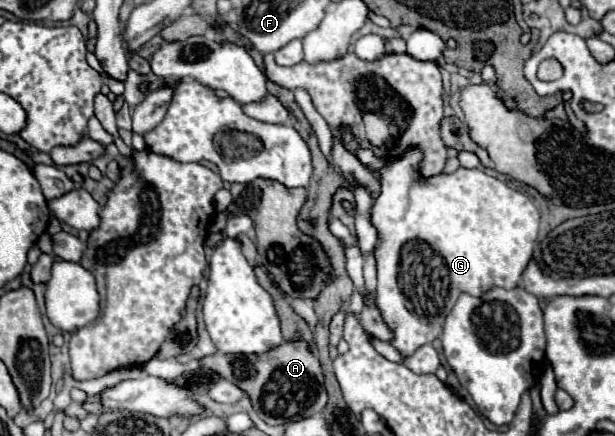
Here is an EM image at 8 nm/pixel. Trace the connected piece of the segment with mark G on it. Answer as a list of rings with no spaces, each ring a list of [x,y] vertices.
[[[342,128],[344,144],[354,150],[366,166],[382,180],[382,194],[374,200],[372,222],[378,230],[378,308],[382,316],[394,330],[394,348],[400,354],[412,354],[418,346],[430,344],[442,332],[442,322],[450,314],[458,294],[468,292],[472,296],[484,294],[492,286],[516,288],[522,270],[532,258],[534,240],[538,236],[540,212],[532,200],[506,186],[502,180],[488,176],[482,170],[458,168],[454,174],[438,174],[432,178],[422,178],[418,166],[422,160],[420,150],[408,150],[402,158],[382,162],[370,154],[370,150],[360,148],[352,134]]]

